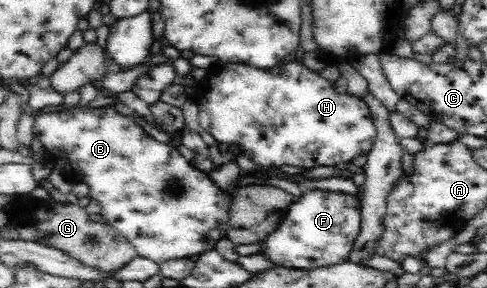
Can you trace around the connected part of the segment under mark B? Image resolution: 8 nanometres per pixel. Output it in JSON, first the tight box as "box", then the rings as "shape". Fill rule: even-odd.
{"box":[32,106,230,266],"shape":[[[115,106],[103,107],[77,107],[66,108],[60,107],[57,110],[48,110],[43,114],[36,114],[34,120],[34,131],[32,136],[42,144],[44,152],[51,162],[53,167],[61,170],[62,173],[71,180],[72,183],[86,183],[90,187],[91,199],[100,202],[102,206],[101,215],[103,221],[110,224],[114,229],[117,229],[123,236],[136,248],[138,256],[151,259],[154,263],[160,266],[163,262],[171,261],[180,258],[190,258],[192,255],[200,255],[208,250],[215,249],[215,243],[220,241],[222,237],[227,235],[227,216],[228,207],[230,207],[229,193],[222,193],[218,187],[212,184],[207,173],[192,168],[188,165],[188,161],[179,153],[179,148],[174,148],[170,144],[159,143],[150,135],[147,135],[142,127],[139,127],[133,119],[133,116],[120,114]]]}

